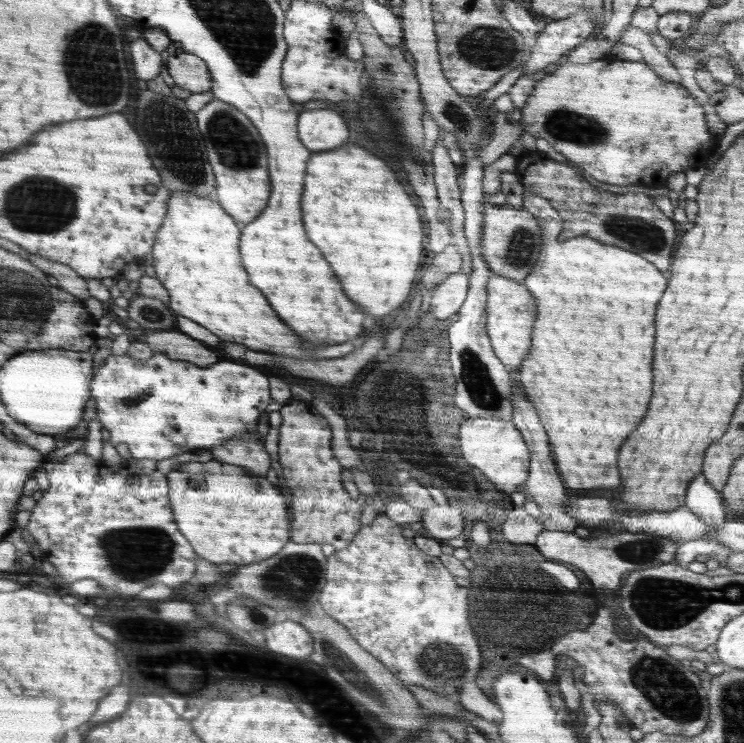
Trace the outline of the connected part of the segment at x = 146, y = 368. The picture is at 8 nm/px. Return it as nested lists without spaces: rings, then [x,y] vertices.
[[[120,354],[120,356],[108,356],[105,364],[98,369],[92,382],[92,398],[96,400],[97,416],[99,416],[103,426],[110,433],[110,442],[115,447],[117,444],[126,444],[128,452],[132,458],[151,458],[154,460],[164,460],[164,458],[172,458],[176,454],[182,454],[186,450],[194,450],[194,448],[210,448],[212,444],[222,444],[224,440],[228,440],[230,436],[242,434],[246,428],[254,430],[256,428],[256,420],[258,416],[264,412],[264,408],[270,402],[270,388],[268,388],[268,378],[260,372],[256,372],[250,365],[240,364],[234,360],[224,359],[226,362],[216,362],[214,366],[208,368],[198,368],[198,366],[182,361],[172,359],[164,354],[153,354],[148,360],[140,360],[132,358],[128,354]]]

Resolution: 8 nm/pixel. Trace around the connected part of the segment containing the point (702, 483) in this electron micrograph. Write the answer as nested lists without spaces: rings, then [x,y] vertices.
[[[700,474],[691,482],[686,498],[688,510],[704,518],[712,526],[721,526],[727,520],[727,514],[722,504],[722,492],[711,486],[711,483]]]

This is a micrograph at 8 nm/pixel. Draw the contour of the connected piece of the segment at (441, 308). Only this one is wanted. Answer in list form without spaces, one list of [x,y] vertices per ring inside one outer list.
[[[464,272],[450,274],[434,288],[428,311],[438,319],[456,316],[464,302],[469,288],[469,278]]]

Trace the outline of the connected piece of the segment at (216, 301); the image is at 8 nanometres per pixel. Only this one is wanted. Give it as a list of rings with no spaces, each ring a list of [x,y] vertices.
[[[172,192],[172,214],[168,214],[168,222],[164,222],[164,230],[155,240],[150,262],[156,270],[155,278],[168,290],[168,307],[176,315],[194,320],[222,340],[238,342],[256,351],[272,350],[277,355],[298,359],[332,359],[354,352],[355,342],[329,345],[318,348],[318,352],[302,350],[300,338],[280,322],[264,294],[248,282],[248,272],[240,262],[238,238],[236,222],[217,200],[200,198],[192,192]]]

